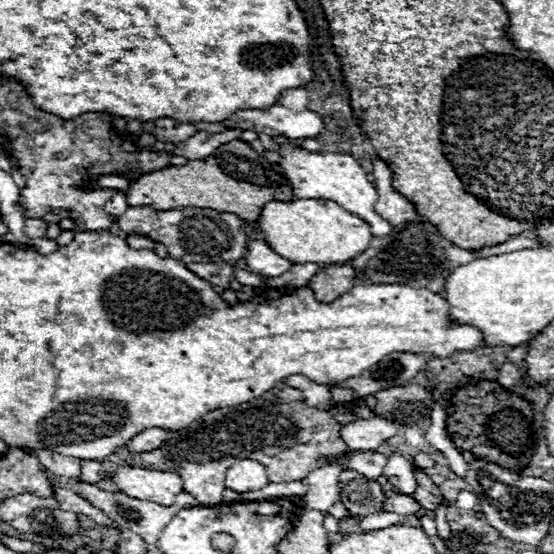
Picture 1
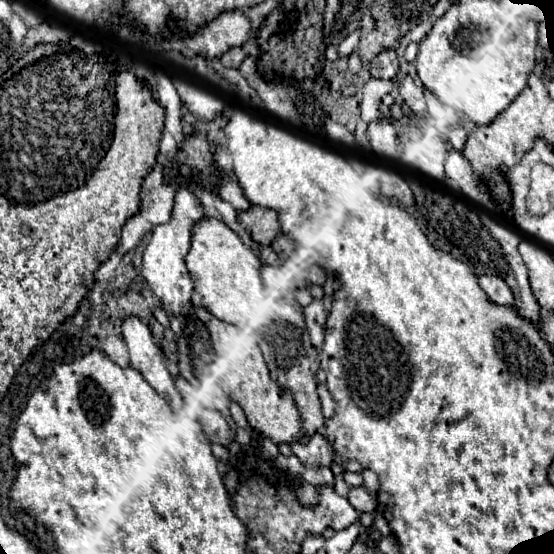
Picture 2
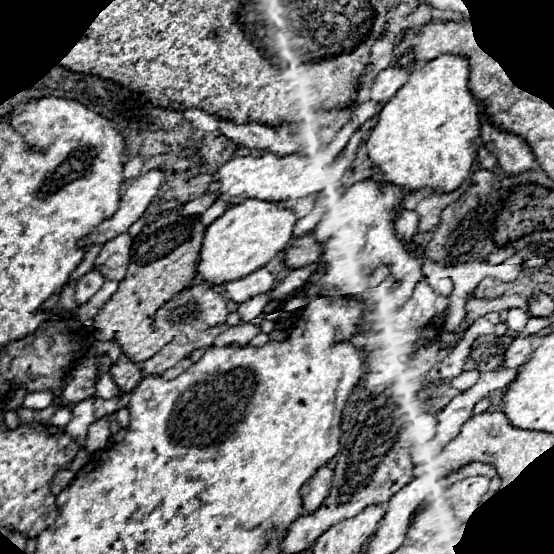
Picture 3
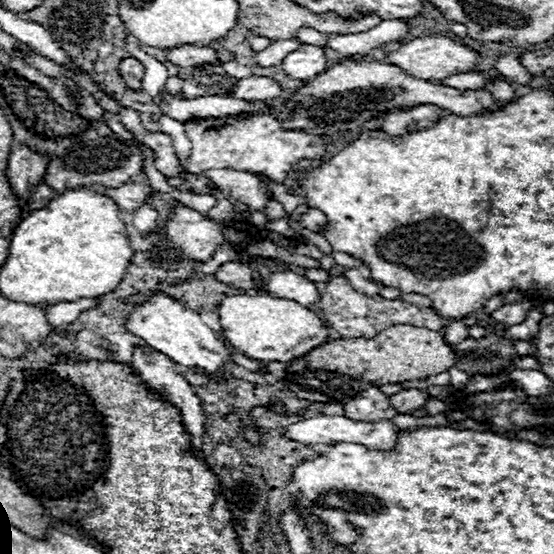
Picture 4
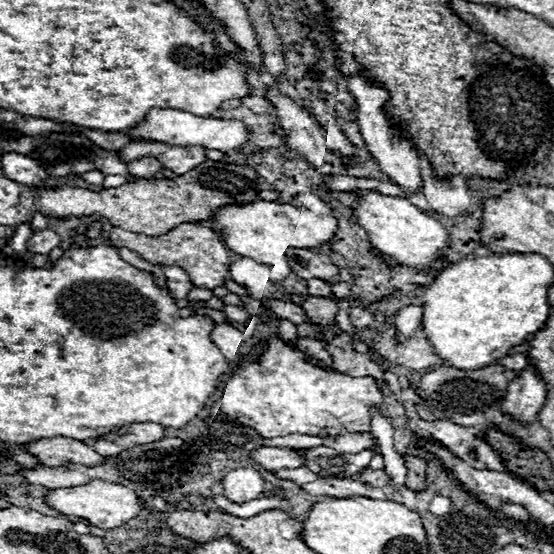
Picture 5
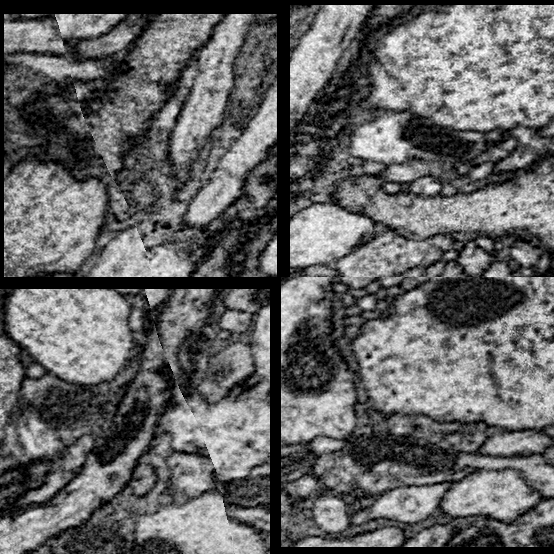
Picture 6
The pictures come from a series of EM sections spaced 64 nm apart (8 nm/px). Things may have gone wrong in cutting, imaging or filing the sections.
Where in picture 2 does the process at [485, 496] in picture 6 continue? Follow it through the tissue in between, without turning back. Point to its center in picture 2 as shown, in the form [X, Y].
[547, 291]

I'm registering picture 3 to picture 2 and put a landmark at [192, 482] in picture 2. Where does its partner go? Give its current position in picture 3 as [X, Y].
[33, 272]

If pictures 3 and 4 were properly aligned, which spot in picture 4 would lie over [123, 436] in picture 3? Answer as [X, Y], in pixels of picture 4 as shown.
[504, 293]

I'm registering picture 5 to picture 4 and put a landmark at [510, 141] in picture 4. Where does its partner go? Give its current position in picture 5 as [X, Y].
[34, 414]

